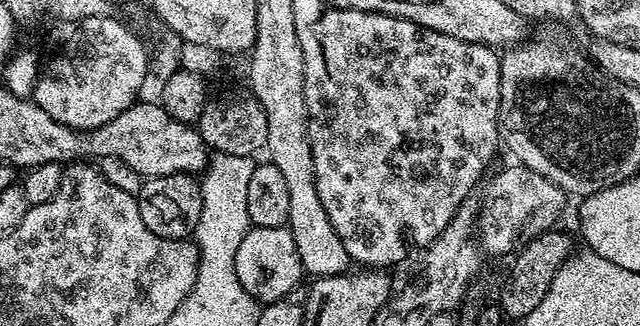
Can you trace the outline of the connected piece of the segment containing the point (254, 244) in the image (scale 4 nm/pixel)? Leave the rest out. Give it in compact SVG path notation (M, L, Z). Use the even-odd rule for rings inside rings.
M251 227L244 234L244 242L240 242L240 250L236 250L234 265L236 278L240 278L240 286L244 286L246 293L257 300L259 305L271 304L276 302L276 298L284 298L295 291L301 285L298 283L304 279L300 256L288 227Z

